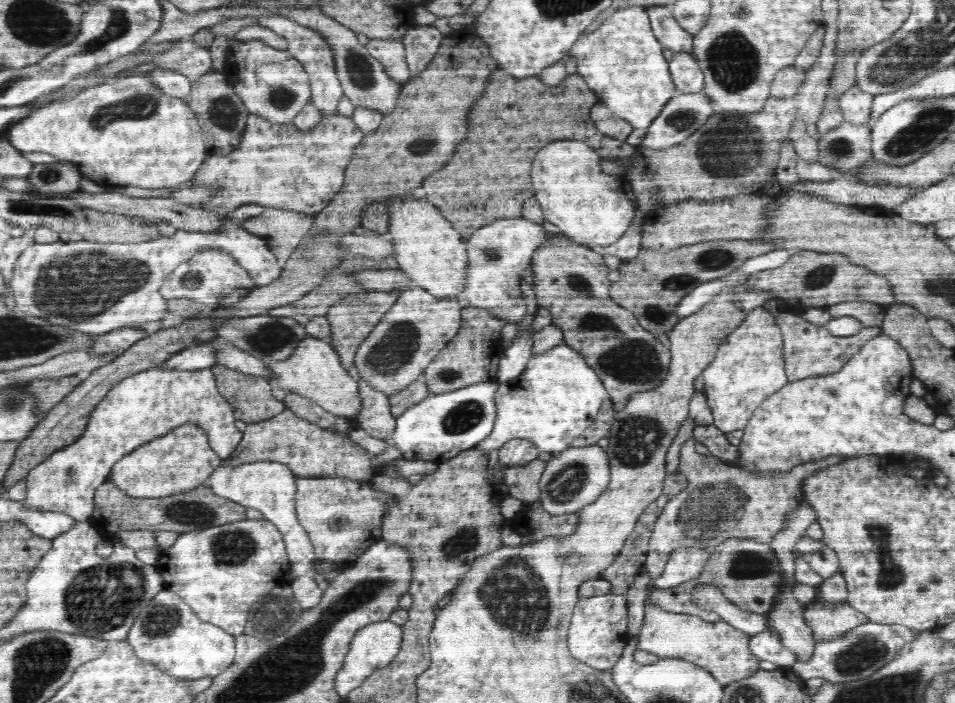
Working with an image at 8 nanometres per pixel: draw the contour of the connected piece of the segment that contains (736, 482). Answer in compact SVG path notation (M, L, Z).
M686 440L680 450L678 471L689 480L689 485L674 495L654 523L649 541L644 570L655 579L662 574L670 552L680 547L713 548L729 539L750 539L770 544L775 534L786 528L786 514L796 510L803 495L803 480L843 458L828 456L810 461L785 473L756 473L720 462L714 455L702 455L694 449L696 440Z

